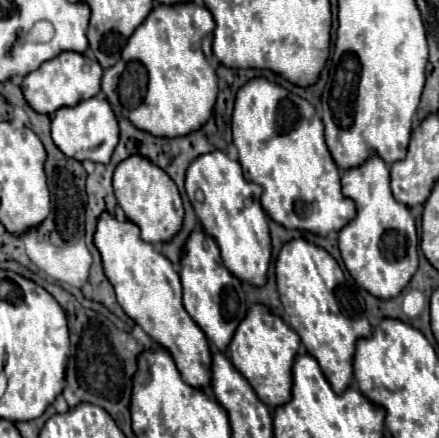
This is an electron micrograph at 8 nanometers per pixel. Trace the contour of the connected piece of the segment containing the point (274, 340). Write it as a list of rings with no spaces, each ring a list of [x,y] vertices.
[[[253,304],[245,318],[239,322],[233,340],[229,344],[229,358],[233,366],[247,378],[257,396],[271,408],[289,400],[291,386],[291,366],[299,350],[297,332],[275,316],[265,304]]]

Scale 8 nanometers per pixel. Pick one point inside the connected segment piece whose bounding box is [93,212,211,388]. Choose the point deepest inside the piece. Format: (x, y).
(147, 285)

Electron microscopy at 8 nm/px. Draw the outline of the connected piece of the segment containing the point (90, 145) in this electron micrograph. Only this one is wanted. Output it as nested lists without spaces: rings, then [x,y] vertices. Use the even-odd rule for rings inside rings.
[[[95,96],[95,98],[79,102],[73,108],[69,108],[69,106],[59,108],[51,118],[51,136],[53,136],[53,142],[57,144],[57,148],[65,156],[75,158],[79,162],[93,160],[93,162],[107,164],[119,142],[119,126],[117,126],[117,118],[109,106],[109,102],[105,98]]]

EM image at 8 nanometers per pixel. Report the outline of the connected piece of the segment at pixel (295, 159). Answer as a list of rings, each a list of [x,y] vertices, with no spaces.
[[[257,76],[237,90],[231,130],[233,130],[233,142],[239,152],[239,164],[243,168],[243,174],[247,180],[263,188],[259,202],[275,222],[287,228],[309,230],[313,234],[325,236],[331,230],[339,232],[355,216],[353,200],[341,194],[339,168],[331,158],[329,148],[323,140],[323,122],[317,116],[315,108],[305,98],[267,80],[265,76]]]

